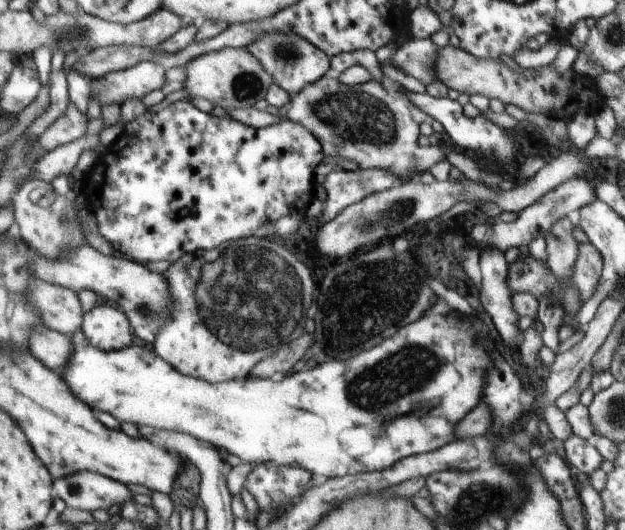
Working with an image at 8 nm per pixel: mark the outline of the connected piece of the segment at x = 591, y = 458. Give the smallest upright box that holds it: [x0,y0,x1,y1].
[565,434,605,475]

